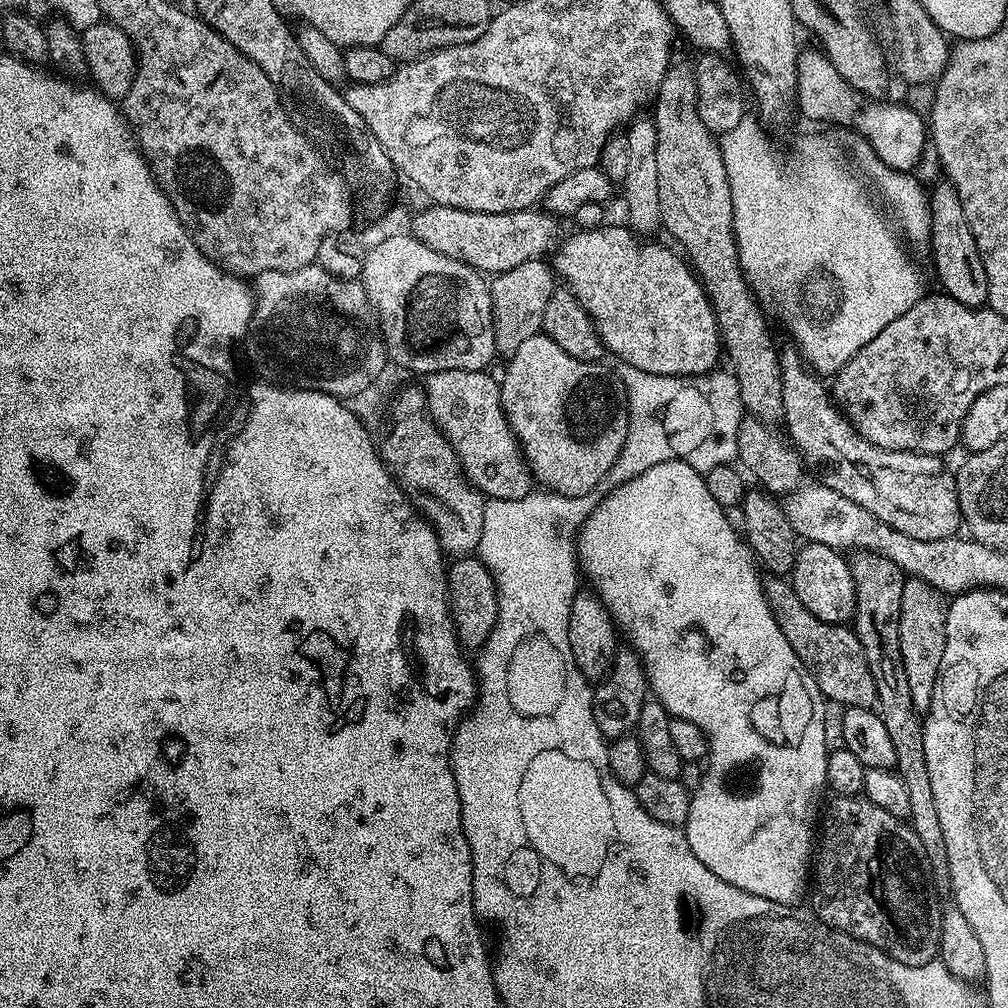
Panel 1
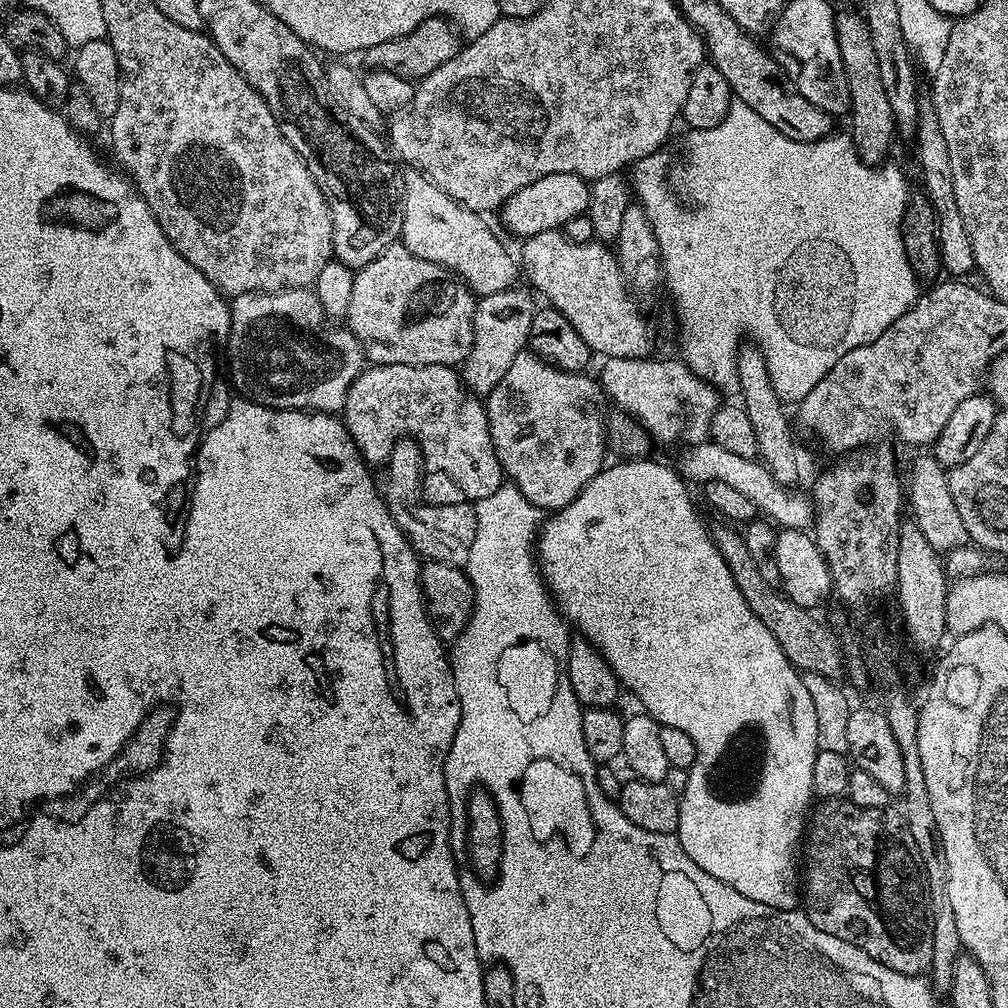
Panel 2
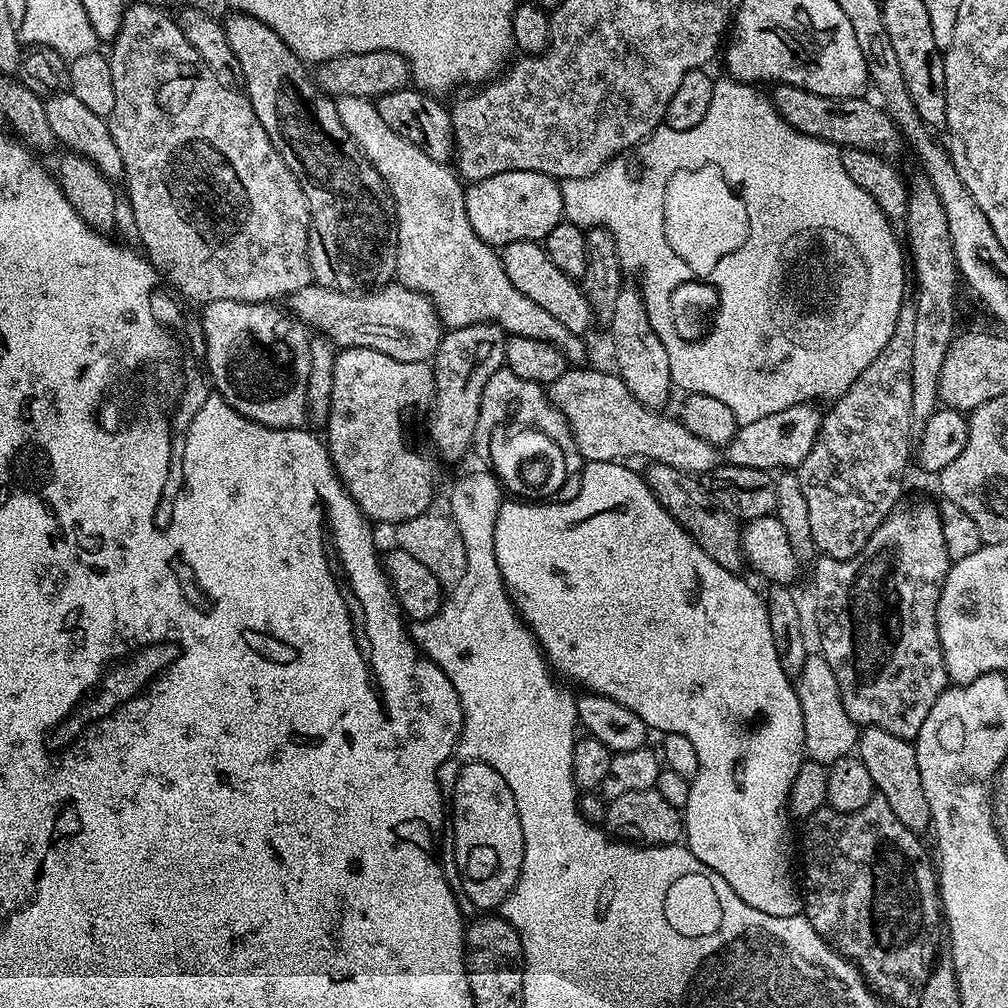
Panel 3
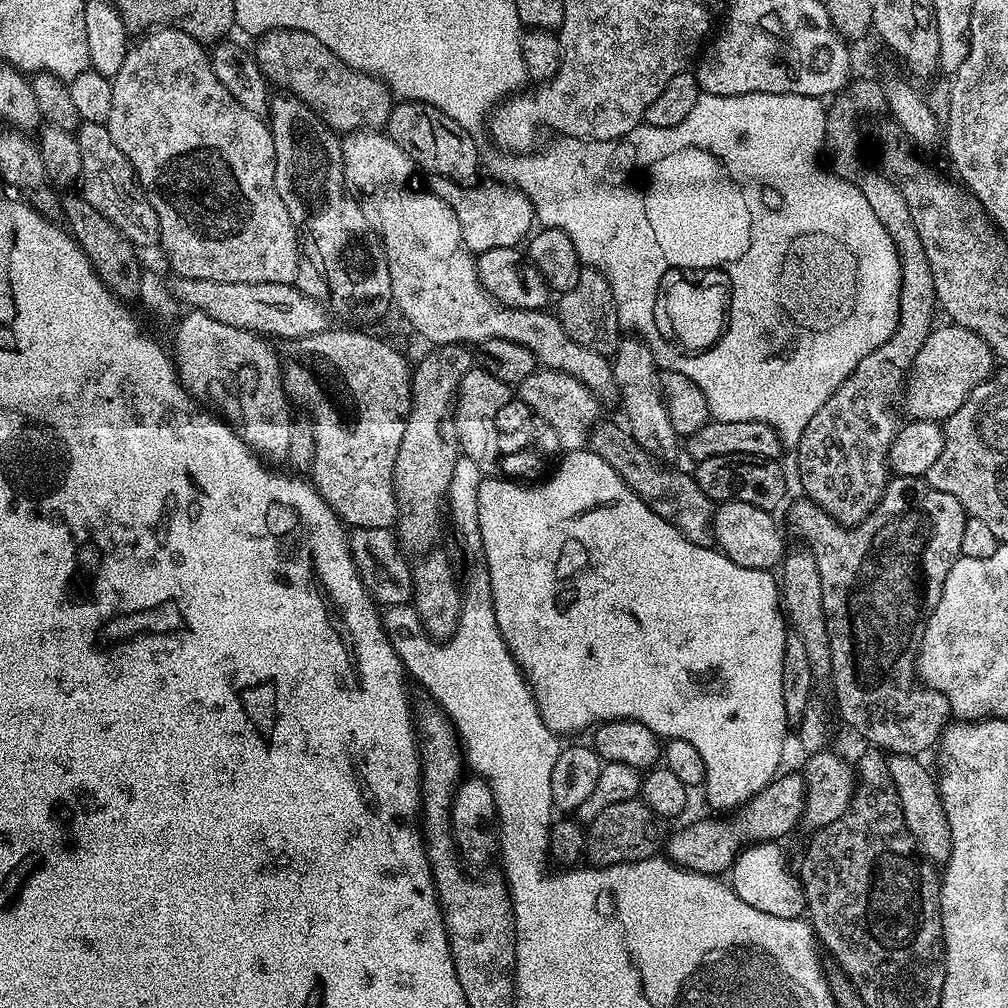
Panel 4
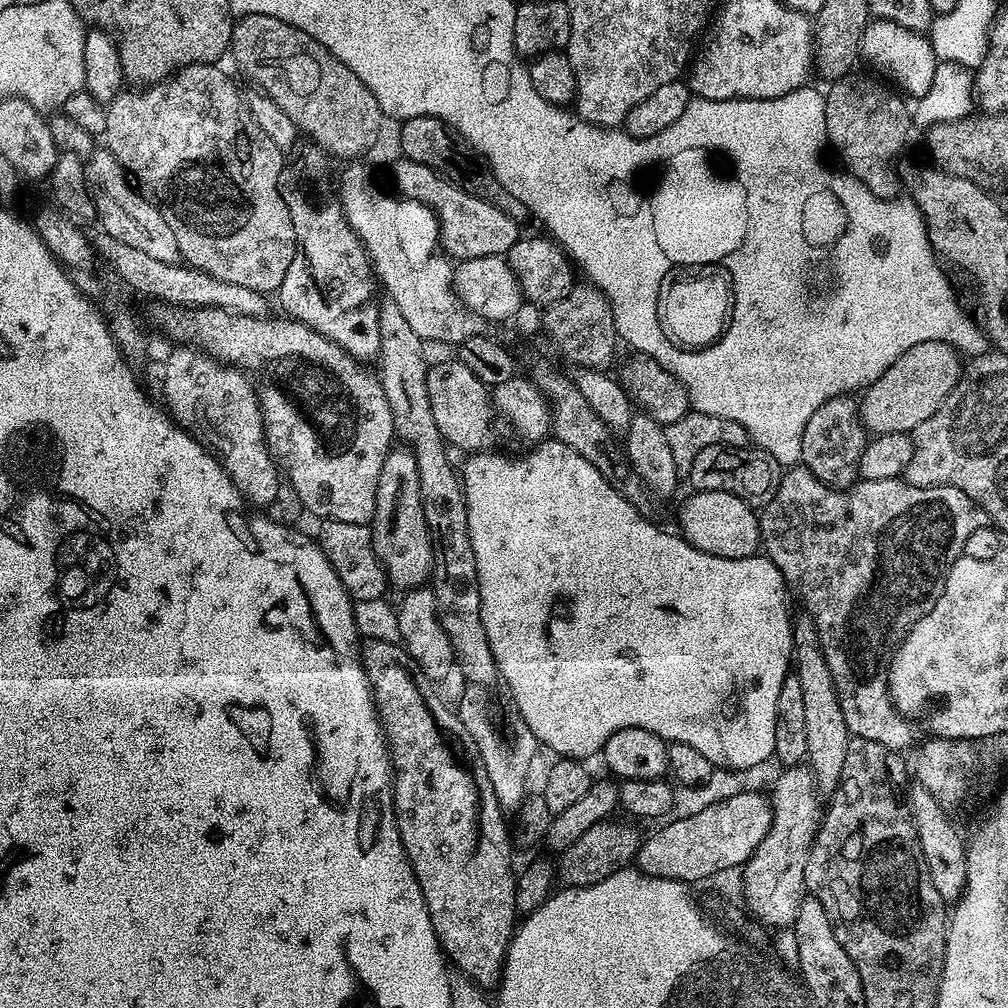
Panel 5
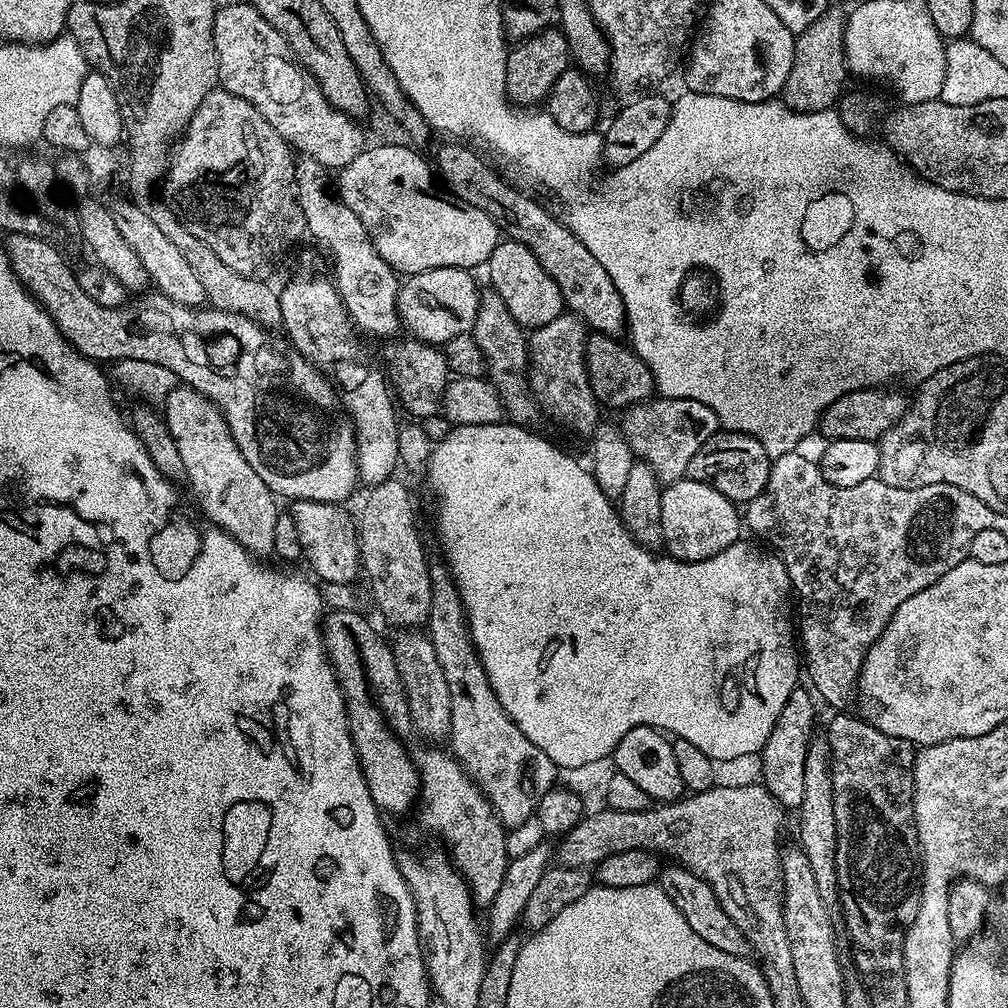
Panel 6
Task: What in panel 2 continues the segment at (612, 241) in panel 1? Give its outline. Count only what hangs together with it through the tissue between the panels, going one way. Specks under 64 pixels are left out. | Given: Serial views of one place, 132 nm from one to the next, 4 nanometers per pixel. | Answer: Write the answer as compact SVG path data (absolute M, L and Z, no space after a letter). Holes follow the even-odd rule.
M546 230L542 234L527 237L521 244L524 245L518 251L518 264L522 269L523 279L525 276L529 280L527 283L537 293L540 291L548 299L545 301L557 308L566 322L570 322L570 326L574 326L574 330L582 334L582 342L586 342L593 353L600 355L601 352L601 357L604 358L648 358L653 355L652 328L648 325L647 318L640 313L641 305L630 295L624 276L620 273L615 251L607 243L579 244L570 242L563 231Z

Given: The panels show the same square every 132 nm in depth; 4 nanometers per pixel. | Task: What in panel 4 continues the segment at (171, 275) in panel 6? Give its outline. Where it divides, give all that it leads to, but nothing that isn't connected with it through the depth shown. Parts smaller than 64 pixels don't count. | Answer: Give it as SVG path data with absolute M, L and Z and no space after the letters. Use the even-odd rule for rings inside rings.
M81 123L75 133L78 142L78 154L81 158L80 179L78 188L81 188L82 199L102 218L110 221L130 243L143 246L155 245L160 238L160 227L154 206L144 197L144 189L136 181L136 171L130 166L126 154L114 146L114 138L110 138L107 123Z

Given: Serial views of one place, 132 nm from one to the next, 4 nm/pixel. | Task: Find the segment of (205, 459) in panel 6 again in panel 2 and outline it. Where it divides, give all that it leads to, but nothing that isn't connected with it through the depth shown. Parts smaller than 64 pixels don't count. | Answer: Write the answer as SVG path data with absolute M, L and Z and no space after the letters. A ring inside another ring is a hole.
M311 287L284 288L280 292L247 292L231 297L230 307L232 321L226 341L226 372L231 387L239 395L271 408L299 408L305 412L329 414L343 409L350 386L366 367L364 348L351 330L334 326Z

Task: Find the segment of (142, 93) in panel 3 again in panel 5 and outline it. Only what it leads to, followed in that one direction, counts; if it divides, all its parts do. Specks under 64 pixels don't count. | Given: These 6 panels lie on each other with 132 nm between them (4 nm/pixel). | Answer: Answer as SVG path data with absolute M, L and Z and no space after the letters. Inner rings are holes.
M189 64L186 68L181 68L175 76L169 77L167 80L161 80L159 84L154 84L145 87L143 90L124 90L119 96L115 96L106 108L106 130L102 137L103 147L110 150L110 154L114 154L114 158L118 158L118 162L122 162L122 166L127 170L129 177L138 185L139 191L143 192L144 197L152 201L156 208L162 214L162 218L166 218L170 230L174 230L174 238L178 238L178 250L181 257L193 268L198 268L202 271L208 272L214 278L218 278L222 282L234 282L234 286L246 286L246 290L254 290L255 292L262 292L265 294L275 293L282 286L282 282L286 278L286 270L294 267L298 249L296 246L296 231L294 230L294 222L290 222L290 210L286 206L286 202L280 193L280 176L284 173L286 167L285 153L278 147L274 146L274 142L270 142L270 138L266 138L266 134L262 134L262 130L258 126L258 122L254 122L254 118L250 114L245 97L240 97L240 92L236 89L236 84L227 76L226 73L220 69L216 64Z

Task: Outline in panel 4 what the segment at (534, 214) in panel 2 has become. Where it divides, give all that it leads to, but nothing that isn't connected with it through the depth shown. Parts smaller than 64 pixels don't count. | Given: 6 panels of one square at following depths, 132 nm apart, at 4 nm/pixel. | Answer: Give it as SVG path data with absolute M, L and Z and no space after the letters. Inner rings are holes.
M437 176L431 182L430 190L434 195L454 210L454 218L458 218L458 226L462 230L464 247L473 254L515 248L521 243L520 239L523 241L533 231L534 213L528 197L503 182L491 182L481 188L471 188L471 183L457 182L446 176Z

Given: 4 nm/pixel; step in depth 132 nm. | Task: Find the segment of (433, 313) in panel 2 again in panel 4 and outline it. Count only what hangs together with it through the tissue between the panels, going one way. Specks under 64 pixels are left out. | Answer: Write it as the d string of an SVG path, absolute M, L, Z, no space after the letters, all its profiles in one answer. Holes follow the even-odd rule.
M179 279L176 284L177 286L174 286L175 297L188 304L187 307L209 314L212 318L218 318L218 322L226 322L226 326L238 326L242 330L258 332L265 338L287 342L306 338L310 334L318 334L329 327L329 309L316 296L307 296L301 292L295 283L258 282L251 284L250 282L213 282L209 279Z

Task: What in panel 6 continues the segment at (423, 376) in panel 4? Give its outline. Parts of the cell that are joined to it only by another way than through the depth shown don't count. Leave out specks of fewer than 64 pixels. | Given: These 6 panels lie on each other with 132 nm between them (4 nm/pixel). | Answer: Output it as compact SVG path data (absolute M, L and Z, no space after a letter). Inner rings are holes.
M399 478L383 480L371 489L368 501L364 504L360 516L358 512L358 535L360 538L360 567L363 579L368 579L368 588L372 591L372 600L376 608L400 630L416 630L427 625L430 614L430 560L424 557L424 544L420 541L420 532L415 528L416 512L412 509L412 500L408 497L408 488Z

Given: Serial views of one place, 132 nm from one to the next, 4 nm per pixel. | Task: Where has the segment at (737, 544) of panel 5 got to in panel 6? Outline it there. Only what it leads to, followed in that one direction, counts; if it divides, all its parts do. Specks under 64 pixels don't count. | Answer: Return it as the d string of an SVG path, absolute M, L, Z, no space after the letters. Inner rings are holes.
M690 479L679 480L661 491L663 551L675 560L698 562L714 558L722 550L741 539L742 512L730 498L718 494L714 486Z

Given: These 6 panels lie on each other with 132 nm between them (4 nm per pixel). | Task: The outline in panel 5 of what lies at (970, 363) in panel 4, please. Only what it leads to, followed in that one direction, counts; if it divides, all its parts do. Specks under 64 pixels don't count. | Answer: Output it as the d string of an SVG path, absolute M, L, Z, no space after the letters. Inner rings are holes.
M918 342L918 346L910 346L882 378L875 380L869 388L863 389L864 401L859 401L858 413L860 423L869 433L882 434L911 434L954 390L960 381L962 360L955 348L942 342ZM960 359L960 360L959 360Z

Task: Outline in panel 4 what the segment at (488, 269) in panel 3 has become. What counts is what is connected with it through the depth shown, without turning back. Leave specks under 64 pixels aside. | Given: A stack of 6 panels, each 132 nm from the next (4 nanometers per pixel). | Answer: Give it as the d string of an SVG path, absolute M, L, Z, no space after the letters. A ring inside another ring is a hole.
M361 130L359 132L346 132L343 133L342 139L340 141L340 149L342 150L342 162L344 163L344 180L346 183L348 183L349 189L355 190L365 201L366 199L369 200L370 203L372 203L372 208L371 211L374 213L376 211L376 216L378 219L380 219L380 228L378 224L378 235L384 245L384 253L386 254L386 262L390 266L390 282L392 283L392 300L394 301L395 307L396 304L398 307L400 307L400 312L402 315L405 316L406 319L409 320L410 323L413 324L414 327L417 328L418 331L421 332L422 335L425 336L426 339L429 340L429 345L432 346L439 346L441 344L463 344L465 346L475 346L478 344L481 344L482 342L486 342L490 338L506 338L506 342L518 342L518 346L526 346L526 350L530 350L533 354L535 354L537 361L543 367L546 368L553 368L554 370L558 370L562 374L570 374L570 378L578 378L578 382L582 382L586 387L588 387L591 392L594 393L595 396L599 396L601 401L608 402L608 399L615 397L617 395L617 390L616 390L616 383L614 382L614 370L612 369L612 361L609 359L607 356L603 356L602 354L598 354L594 350L586 350L586 346L582 346L578 342L574 342L574 338L570 338L570 334L566 334L566 330L562 326L562 322L560 321L559 315L553 314L551 316L551 311L548 310L518 310L517 308L508 308L505 306L505 304L499 304L496 299L490 295L487 290L485 290L481 285L480 285L480 279L478 278L478 270L476 269L476 256L473 255L473 253L469 252L467 248L464 247L464 243L462 242L462 230L458 226L458 218L454 218L454 210L450 210L450 206L446 202L442 202L442 198L438 198L437 196L434 195L434 193L431 190L424 190L424 192L415 192L414 189L408 188L408 183L411 182L412 180L412 172L414 173L414 165L410 157L408 157L405 152L402 151L401 148L398 147L396 143L394 143L388 135L386 135L383 131L380 130Z

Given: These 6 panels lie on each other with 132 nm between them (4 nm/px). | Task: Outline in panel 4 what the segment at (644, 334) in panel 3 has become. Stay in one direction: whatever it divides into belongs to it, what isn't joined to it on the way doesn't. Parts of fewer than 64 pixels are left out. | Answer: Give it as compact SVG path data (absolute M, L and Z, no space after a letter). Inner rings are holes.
M624 338L617 345L611 361L618 401L624 407L624 416L628 419L627 431L636 439L638 446L645 448L652 457L668 458L664 456L674 455L678 437L674 426L670 426L670 414L666 414L664 389L660 387L662 372L651 350L639 338Z

